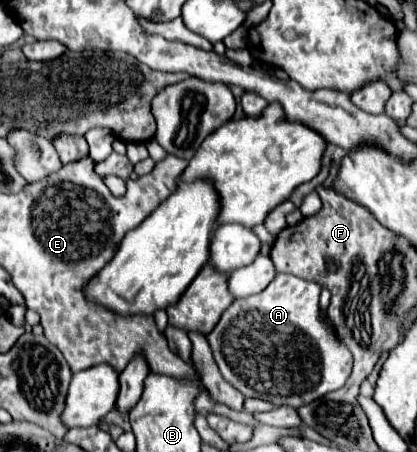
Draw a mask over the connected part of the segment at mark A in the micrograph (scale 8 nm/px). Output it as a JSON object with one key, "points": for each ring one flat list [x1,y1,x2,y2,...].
{"points":[[277,274,263,292,237,298,207,334,223,378,245,396,291,408,339,390,351,374,353,356,319,320,319,292,321,286,315,282]]}

